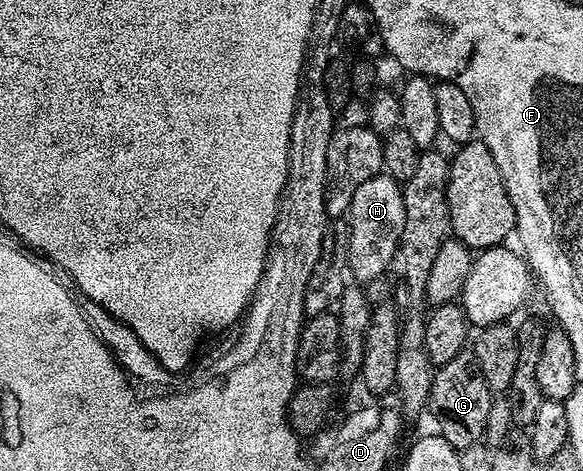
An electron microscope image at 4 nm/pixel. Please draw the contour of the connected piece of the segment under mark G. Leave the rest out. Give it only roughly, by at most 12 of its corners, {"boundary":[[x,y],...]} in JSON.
{"boundary":[[472,352],[434,372],[427,409],[462,451],[494,398]]}

